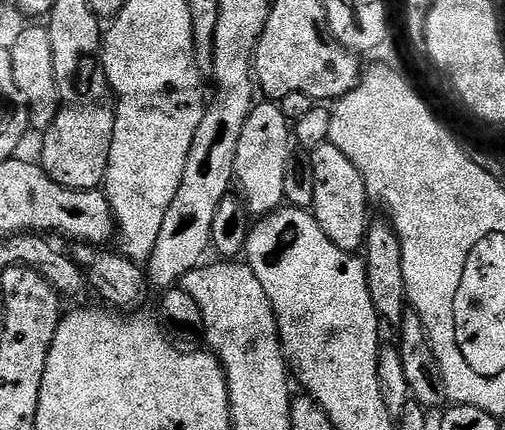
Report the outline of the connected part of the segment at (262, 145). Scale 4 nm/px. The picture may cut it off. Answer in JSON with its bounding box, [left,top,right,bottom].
[234,103,290,219]

